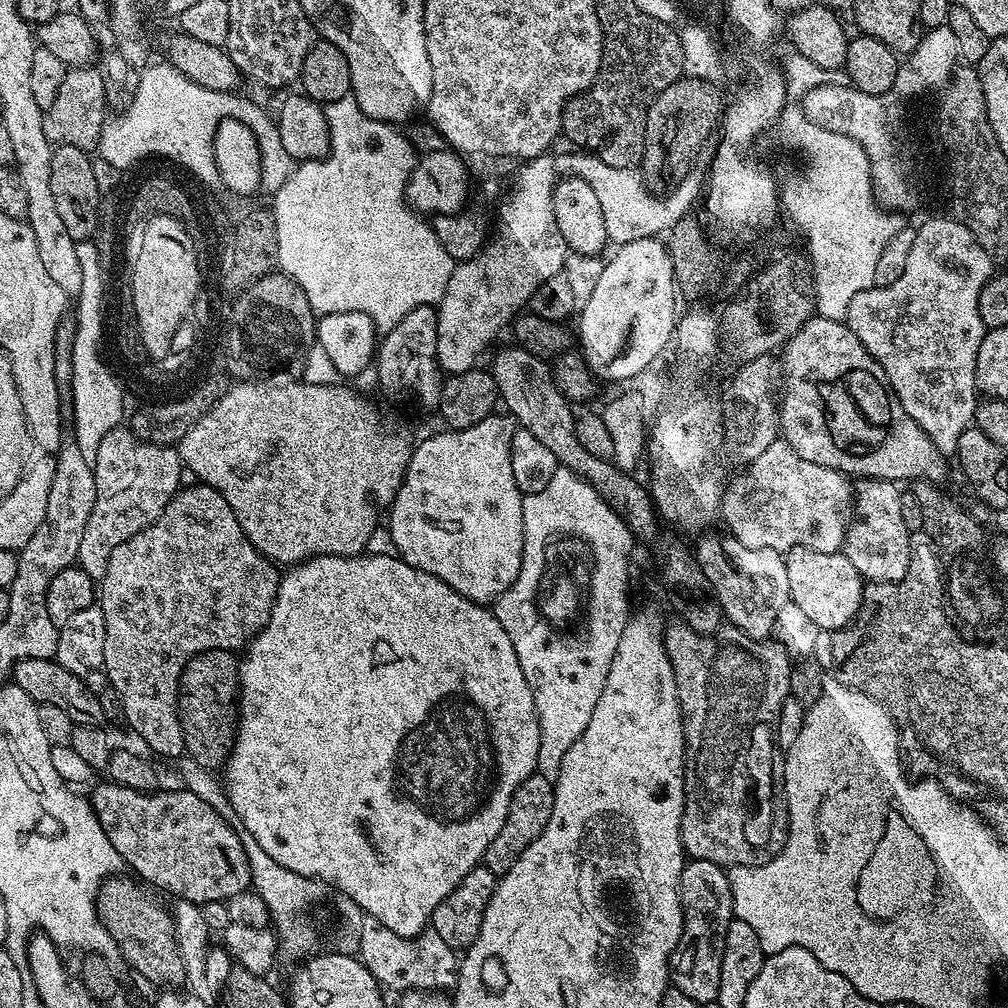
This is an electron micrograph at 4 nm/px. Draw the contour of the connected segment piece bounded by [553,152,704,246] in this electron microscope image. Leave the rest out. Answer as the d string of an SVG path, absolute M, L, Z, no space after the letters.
M573 152L568 155L554 156L555 170L559 177L567 178L569 176L582 178L584 182L589 183L590 190L597 196L597 201L601 203L602 216L606 221L607 236L611 243L615 245L628 244L630 241L640 241L642 238L656 238L669 233L678 221L687 217L687 212L696 200L696 195L701 195L704 188L704 178L697 171L691 171L689 174L667 193L653 196L653 193L647 188L647 183L643 178L643 173L637 169L607 166L601 159L592 153Z

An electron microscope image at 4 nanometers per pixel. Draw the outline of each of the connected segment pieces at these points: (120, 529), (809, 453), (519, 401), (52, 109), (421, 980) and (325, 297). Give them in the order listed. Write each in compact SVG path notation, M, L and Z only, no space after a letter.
M121 426L110 430L110 434L106 434L106 438L102 438L98 450L94 453L94 471L96 474L96 501L94 510L90 510L90 522L86 522L86 530L82 533L82 546L78 546L76 559L79 568L85 571L92 581L99 582L106 574L106 566L110 562L110 554L114 550L114 546L126 542L126 538L138 534L146 525L156 521L165 506L171 502L172 497L180 491L182 465L175 447L140 440L130 427Z
M812 315L798 329L796 335L790 337L788 342L784 344L782 354L784 354L784 361L781 359L778 364L779 371L782 373L782 391L778 396L780 436L791 448L798 450L798 454L802 454L802 458L806 458L809 462L818 462L818 466L826 466L843 472L849 478L890 480L893 482L901 482L900 480L908 480L907 482L940 482L940 479L944 476L945 453L939 452L934 446L934 442L930 442L928 435L920 429L918 422L914 422L914 418L910 418L910 414L906 414L902 402L898 402L891 386L888 385L883 366L868 353L866 346L862 346L862 342L858 342L858 334L854 334L854 330L850 330L845 321Z
M510 344L510 346L502 349L495 356L492 365L490 365L490 371L495 380L497 395L503 407L505 404L507 407L505 409L509 412L509 415L512 416L521 427L530 430L536 438L541 439L541 441L553 451L557 465L577 473L588 483L594 485L597 491L603 493L607 499L610 499L622 513L628 523L628 527L639 541L640 539L646 542L656 541L660 534L660 528L658 526L659 519L654 509L649 489L645 485L644 487L640 486L634 479L630 478L632 476L629 473L620 470L613 461L595 457L594 454L590 453L590 450L578 440L575 424L576 416L574 411L572 412L571 410L573 407L568 399L564 397L559 387L554 383L553 371L549 363L543 357L536 356L517 344Z
M69 67L62 78L62 86L58 86L58 94L54 94L54 102L44 109L46 138L56 146L69 144L85 150L95 149L100 143L100 135L104 133L104 103L109 103L109 100L104 87L104 73L99 67Z
M367 915L362 922L358 958L364 968L388 989L405 991L445 991L455 987L459 959L455 949L446 944L429 926L416 937L406 937L383 926L374 916Z
M351 94L338 98L338 102L323 105L322 109L328 127L328 155L322 156L318 160L303 161L299 166L293 167L290 178L274 194L273 200L276 201L270 204L273 218L276 220L278 268L283 275L290 276L296 281L296 285L308 299L308 306L313 313L329 316L335 312L361 312L368 316L373 329L386 333L395 324L402 322L402 318L406 318L406 314L410 314L410 310L439 305L440 300L446 294L446 286L454 274L457 261L453 260L450 254L446 254L446 250L432 232L431 223L423 224L420 221L423 219L413 211L406 199L408 173L416 165L417 157L412 156L412 144L396 129L399 127L383 120L370 118L360 109L355 96Z

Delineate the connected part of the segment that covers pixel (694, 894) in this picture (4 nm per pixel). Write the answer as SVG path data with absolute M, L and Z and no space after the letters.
M689 859L685 863L680 875L680 905L684 911L684 925L682 934L678 938L678 946L672 952L670 961L671 987L682 990L682 994L694 998L697 1006L716 1004L718 998L718 982L722 978L722 954L724 953L724 939L730 922L734 919L732 910L732 881L729 873L714 862Z

